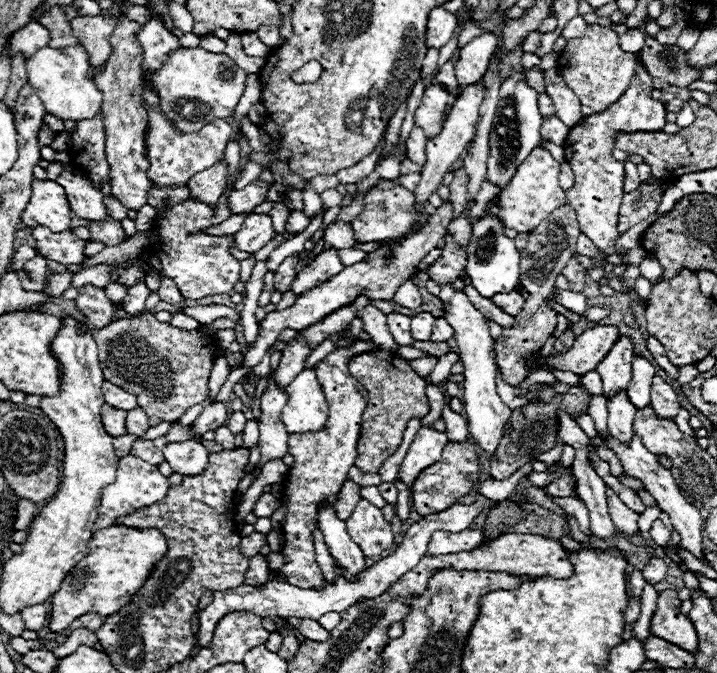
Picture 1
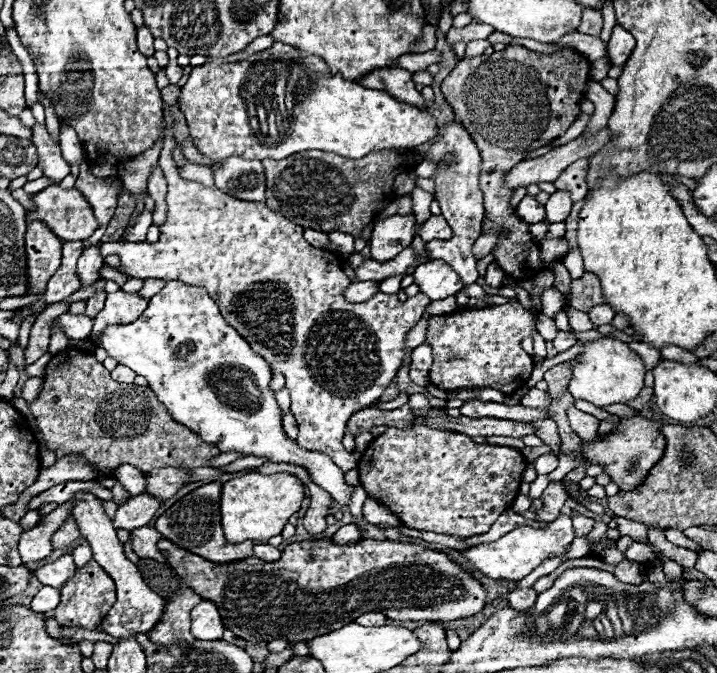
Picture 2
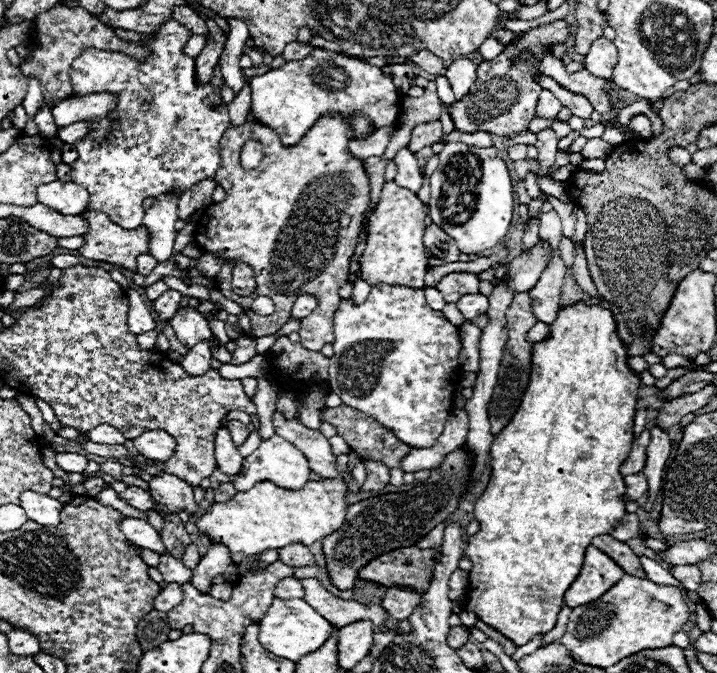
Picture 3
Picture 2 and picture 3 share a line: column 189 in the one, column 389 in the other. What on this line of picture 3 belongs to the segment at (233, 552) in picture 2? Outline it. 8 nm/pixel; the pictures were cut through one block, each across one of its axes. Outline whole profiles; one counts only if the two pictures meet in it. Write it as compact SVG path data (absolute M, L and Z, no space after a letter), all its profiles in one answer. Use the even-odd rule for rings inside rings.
M458 448L446 456L442 468L432 470L426 482L416 482L414 488L410 488L408 492L384 494L352 504L346 510L344 524L322 540L330 580L340 590L348 590L352 588L358 570L366 566L372 558L396 548L414 546L422 536L426 536L436 524L444 522L444 518L448 518L458 508L458 500L466 490L470 470L472 462L468 460L468 454Z

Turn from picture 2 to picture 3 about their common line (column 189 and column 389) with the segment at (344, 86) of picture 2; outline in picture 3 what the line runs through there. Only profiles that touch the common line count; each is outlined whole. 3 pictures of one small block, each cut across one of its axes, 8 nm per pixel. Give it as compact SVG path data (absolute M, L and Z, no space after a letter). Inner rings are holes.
M314 48L308 58L290 60L262 76L252 76L248 84L252 88L252 114L260 124L276 130L284 146L298 144L316 120L328 112L350 118L350 112L358 110L372 120L374 128L390 126L394 132L398 126L400 98L392 78L382 76L376 66L332 50Z

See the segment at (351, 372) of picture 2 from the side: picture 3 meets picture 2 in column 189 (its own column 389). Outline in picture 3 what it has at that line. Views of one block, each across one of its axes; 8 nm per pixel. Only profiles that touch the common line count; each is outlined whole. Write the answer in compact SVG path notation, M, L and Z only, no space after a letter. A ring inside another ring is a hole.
M384 182L382 186L382 196L378 202L376 212L370 216L370 234L368 234L368 242L364 248L364 254L360 256L360 272L364 276L364 280L368 280L370 284L400 284L400 286L408 286L408 288L424 288L424 274L428 272L428 256L426 256L426 248L422 244L422 234L424 234L424 206L418 200L416 194L406 192L404 188L400 188L396 182Z

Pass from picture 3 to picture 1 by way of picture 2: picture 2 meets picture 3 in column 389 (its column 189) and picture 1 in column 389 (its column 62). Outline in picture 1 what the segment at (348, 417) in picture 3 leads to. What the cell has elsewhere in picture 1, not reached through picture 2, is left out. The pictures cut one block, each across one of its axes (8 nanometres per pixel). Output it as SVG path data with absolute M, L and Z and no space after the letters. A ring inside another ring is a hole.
M364 352L348 362L352 378L360 380L368 392L368 404L362 416L362 436L358 438L356 466L362 472L378 472L382 462L392 456L402 440L402 434L412 418L424 418L430 412L426 398L426 382L410 368L410 364L396 352Z

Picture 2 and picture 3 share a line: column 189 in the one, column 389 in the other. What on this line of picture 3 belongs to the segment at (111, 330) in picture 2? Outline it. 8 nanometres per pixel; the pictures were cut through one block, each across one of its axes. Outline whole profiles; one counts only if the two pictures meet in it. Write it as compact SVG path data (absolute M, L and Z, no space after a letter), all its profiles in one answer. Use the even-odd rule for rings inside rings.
M376 284L370 290L370 296L366 298L366 302L362 304L354 304L352 298L348 300L340 300L338 310L334 312L332 318L332 328L334 328L334 356L330 358L330 366L328 366L328 384L330 390L340 394L342 402L350 408L362 410L368 416L372 416L376 422L380 422L382 426L394 430L394 434L404 440L408 446L412 448L428 448L436 442L436 438L442 434L444 430L444 422L448 418L448 414L452 412L452 396L460 386L460 364L458 364L458 356L460 356L460 334L458 328L452 326L442 312L436 312L432 308L428 308L426 298L424 298L424 290L414 290L414 288L406 288L406 286L390 286L390 284Z

